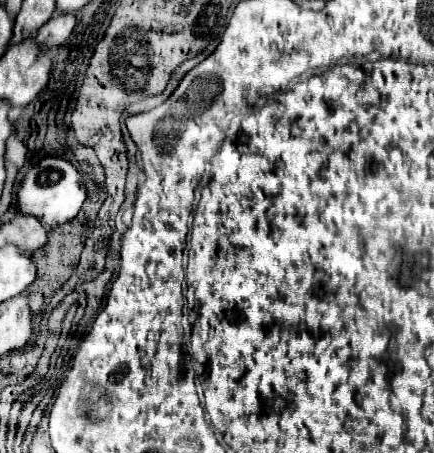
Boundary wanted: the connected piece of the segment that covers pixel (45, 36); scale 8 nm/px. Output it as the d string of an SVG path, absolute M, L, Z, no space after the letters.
M57 15L39 29L37 43L45 47L57 47L71 35L73 25L75 25L75 15Z

